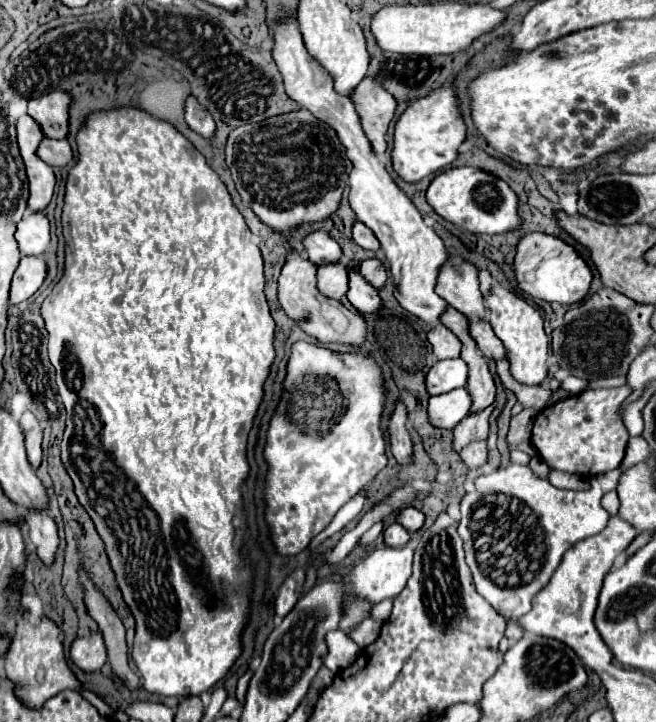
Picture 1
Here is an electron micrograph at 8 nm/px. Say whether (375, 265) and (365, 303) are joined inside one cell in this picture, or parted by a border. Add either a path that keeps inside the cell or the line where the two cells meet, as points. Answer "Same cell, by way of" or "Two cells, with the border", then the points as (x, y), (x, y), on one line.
Two cells, with the border (359, 270), (359, 272), (362, 274), (362, 277), (365, 278), (365, 280), (371, 286), (374, 286), (378, 291)

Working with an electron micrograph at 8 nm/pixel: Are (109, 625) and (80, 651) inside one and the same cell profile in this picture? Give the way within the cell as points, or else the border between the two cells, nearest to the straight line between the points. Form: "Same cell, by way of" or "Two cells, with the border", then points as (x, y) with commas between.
Two cells, with the border (99, 630), (101, 631), (101, 634), (104, 638), (104, 643), (107, 649), (108, 662)

